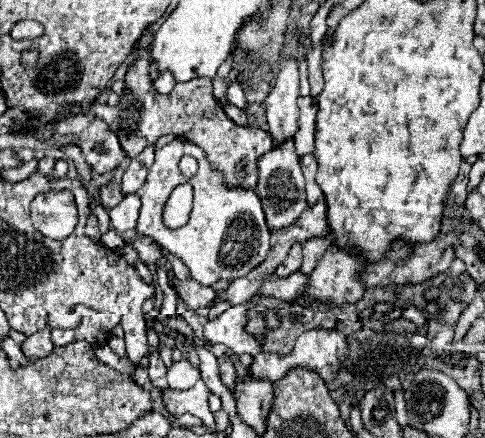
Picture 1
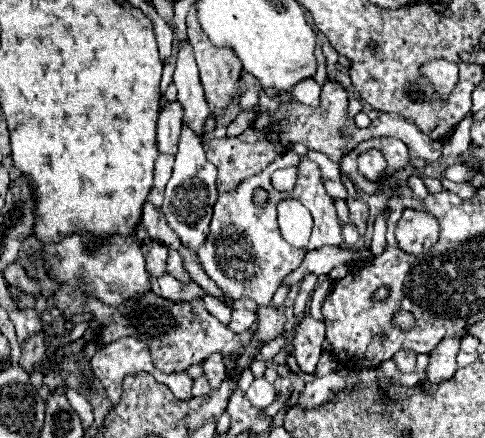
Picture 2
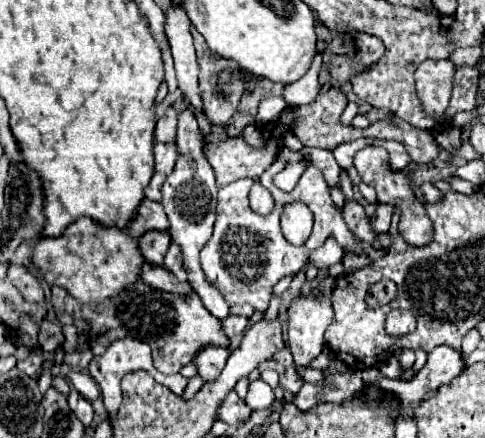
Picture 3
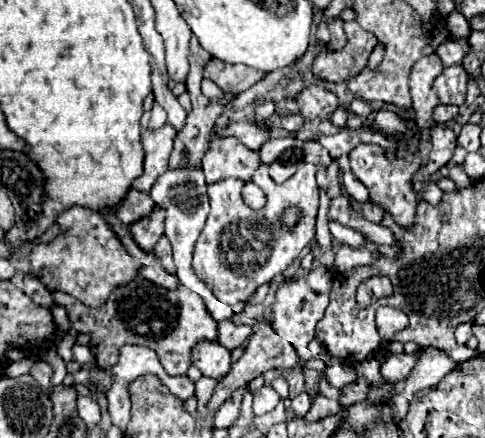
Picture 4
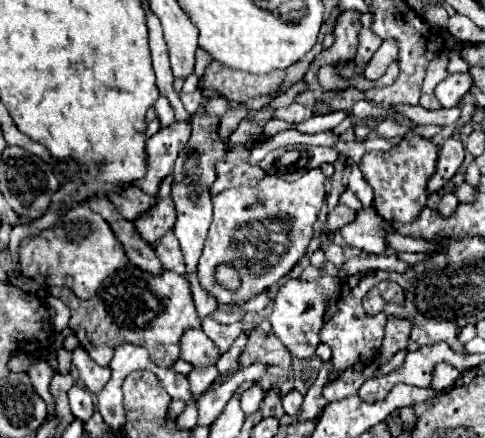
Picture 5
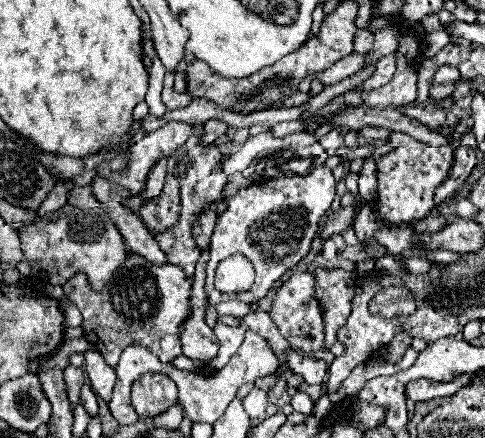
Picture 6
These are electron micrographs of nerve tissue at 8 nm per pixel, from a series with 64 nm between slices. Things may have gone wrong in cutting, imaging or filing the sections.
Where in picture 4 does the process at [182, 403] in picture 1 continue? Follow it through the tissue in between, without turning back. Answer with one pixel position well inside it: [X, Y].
[226, 415]

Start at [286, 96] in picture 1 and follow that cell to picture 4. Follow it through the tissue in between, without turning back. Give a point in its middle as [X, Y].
[169, 23]

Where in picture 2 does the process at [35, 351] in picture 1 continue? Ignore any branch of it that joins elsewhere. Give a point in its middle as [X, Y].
[406, 359]

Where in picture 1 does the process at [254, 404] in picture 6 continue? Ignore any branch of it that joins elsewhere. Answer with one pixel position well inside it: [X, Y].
[181, 377]

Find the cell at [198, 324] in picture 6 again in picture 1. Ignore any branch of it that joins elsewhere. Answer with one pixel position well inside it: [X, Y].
[225, 365]

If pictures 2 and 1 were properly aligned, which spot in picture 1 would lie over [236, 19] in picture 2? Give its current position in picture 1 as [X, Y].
[241, 7]

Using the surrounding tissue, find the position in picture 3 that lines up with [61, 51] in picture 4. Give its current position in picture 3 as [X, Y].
[69, 55]

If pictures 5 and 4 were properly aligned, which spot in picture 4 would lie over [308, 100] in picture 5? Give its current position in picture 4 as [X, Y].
[300, 96]

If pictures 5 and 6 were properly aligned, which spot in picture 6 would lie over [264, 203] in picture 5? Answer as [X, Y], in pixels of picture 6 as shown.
[273, 202]

